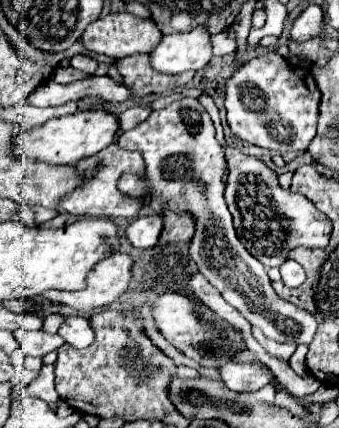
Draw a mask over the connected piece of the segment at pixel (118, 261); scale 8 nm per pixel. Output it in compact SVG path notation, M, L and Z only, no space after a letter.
M116 252L114 256L106 256L88 274L84 290L48 290L42 294L42 298L56 304L66 304L78 312L102 308L116 302L124 292L128 292L132 280L132 264L134 260L130 254Z

